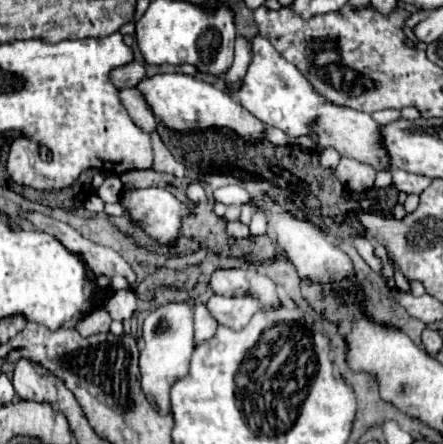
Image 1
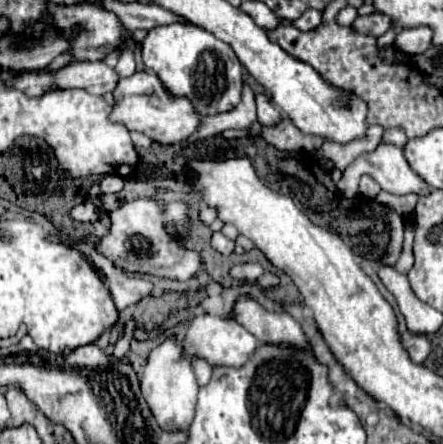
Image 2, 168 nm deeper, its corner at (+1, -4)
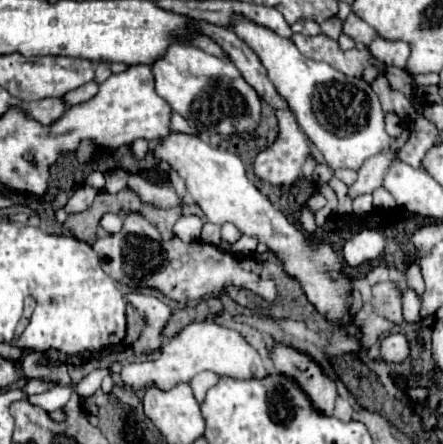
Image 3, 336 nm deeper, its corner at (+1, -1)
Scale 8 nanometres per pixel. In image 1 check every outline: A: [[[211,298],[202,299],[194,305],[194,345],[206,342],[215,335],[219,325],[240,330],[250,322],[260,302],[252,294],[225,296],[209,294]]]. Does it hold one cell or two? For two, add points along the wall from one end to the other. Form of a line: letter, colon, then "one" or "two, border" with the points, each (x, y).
A: two, border (206, 300), (207, 309), (220, 324)

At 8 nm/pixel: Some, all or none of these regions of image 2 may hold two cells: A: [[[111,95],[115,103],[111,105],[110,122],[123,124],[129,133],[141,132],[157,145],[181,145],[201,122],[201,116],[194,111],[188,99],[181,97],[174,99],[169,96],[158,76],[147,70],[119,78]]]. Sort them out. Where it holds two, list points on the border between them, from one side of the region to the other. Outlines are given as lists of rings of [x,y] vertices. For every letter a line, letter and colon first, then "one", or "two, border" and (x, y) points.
A: one

